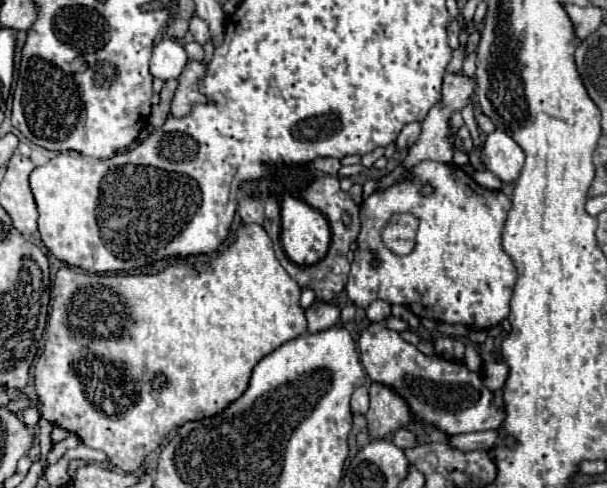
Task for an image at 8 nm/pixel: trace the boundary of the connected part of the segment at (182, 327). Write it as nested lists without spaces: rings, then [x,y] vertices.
[[[240,224],[236,230],[236,240],[230,244],[226,250],[216,254],[212,258],[212,270],[208,272],[198,272],[192,266],[180,264],[180,266],[166,266],[158,274],[88,274],[84,270],[74,270],[74,268],[60,268],[56,272],[54,280],[54,304],[50,312],[50,332],[46,328],[46,344],[44,352],[40,354],[36,368],[34,368],[34,386],[36,394],[40,400],[42,416],[54,424],[60,426],[84,440],[86,446],[104,450],[108,460],[124,470],[124,472],[136,472],[144,466],[144,458],[156,450],[166,434],[172,428],[178,428],[190,420],[200,420],[206,416],[214,416],[222,412],[232,400],[240,398],[242,392],[248,388],[248,380],[252,374],[252,368],[270,352],[274,352],[278,346],[284,342],[300,336],[306,332],[306,318],[304,310],[300,308],[300,288],[298,284],[284,272],[280,262],[274,256],[274,248],[270,244],[270,236],[260,224]]]

